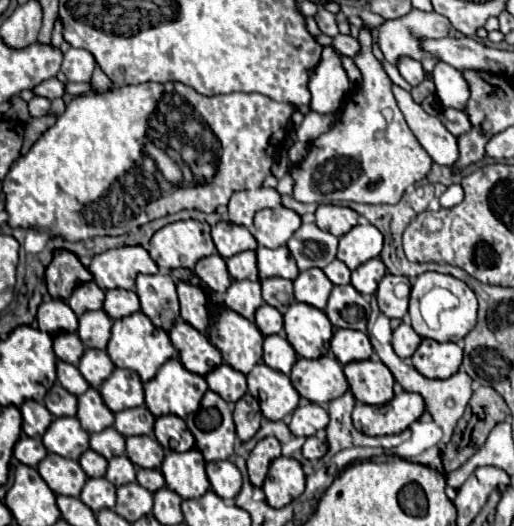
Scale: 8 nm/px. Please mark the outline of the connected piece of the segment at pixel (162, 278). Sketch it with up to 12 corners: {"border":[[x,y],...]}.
{"border":[[139,275],[135,293],[155,327],[179,321],[171,275]]}

